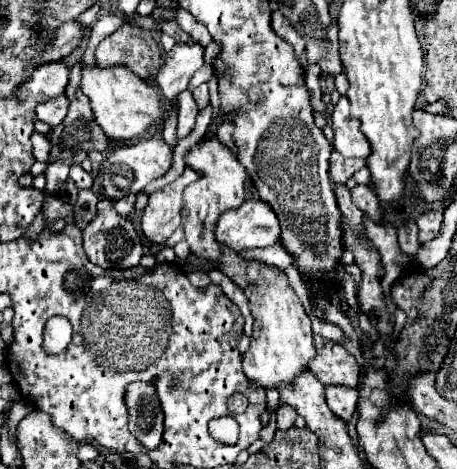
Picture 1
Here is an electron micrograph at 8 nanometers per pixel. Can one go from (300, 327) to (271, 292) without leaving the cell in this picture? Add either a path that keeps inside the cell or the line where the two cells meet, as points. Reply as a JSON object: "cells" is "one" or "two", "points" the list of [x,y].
{"cells":"one","points":[[289,321],[285,309]]}

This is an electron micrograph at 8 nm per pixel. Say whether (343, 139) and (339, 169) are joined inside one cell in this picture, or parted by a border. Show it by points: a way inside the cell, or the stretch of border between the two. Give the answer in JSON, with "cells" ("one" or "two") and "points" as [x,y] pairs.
{"cells":"two","points":[[333,149],[336,149],[338,152],[340,152],[342,156],[345,156],[346,158],[359,158],[360,160],[364,160],[365,163]]}

